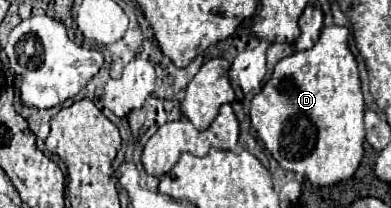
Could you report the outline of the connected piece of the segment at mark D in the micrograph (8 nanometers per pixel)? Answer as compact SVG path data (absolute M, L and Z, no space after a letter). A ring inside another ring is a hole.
M323 26L311 50L277 62L271 78L251 100L251 124L283 170L305 176L315 186L347 180L363 158L363 92L357 60L349 50L349 28Z

